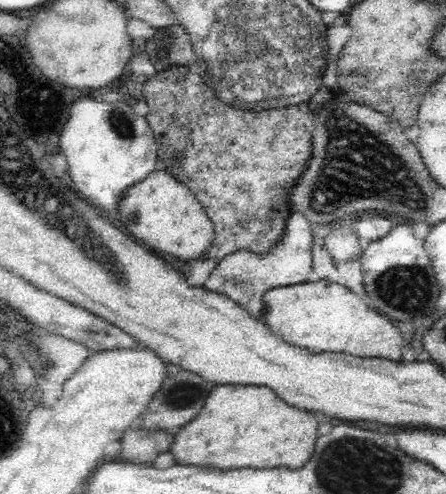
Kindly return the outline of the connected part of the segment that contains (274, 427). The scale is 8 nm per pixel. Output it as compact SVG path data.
M214 384L205 401L205 407L202 407L201 413L194 417L195 419L190 420L191 423L183 425L175 435L163 430L141 430L136 424L129 427L121 436L122 449L119 455L134 464L151 465L160 453L170 451L174 463L179 465L203 465L217 469L241 469L241 467L261 469L285 466L299 470L307 463L316 446L319 421L313 412L285 403L285 400L269 387Z

